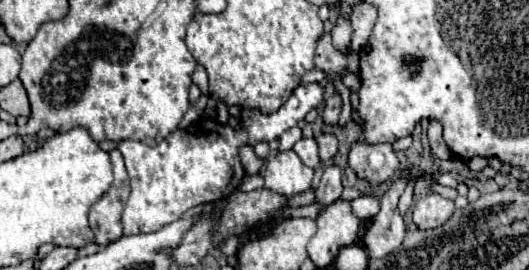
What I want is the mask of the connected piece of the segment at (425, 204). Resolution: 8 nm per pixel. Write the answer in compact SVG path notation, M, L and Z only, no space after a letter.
M428 194L414 206L414 222L418 228L438 228L442 226L454 212L454 202L440 196Z

